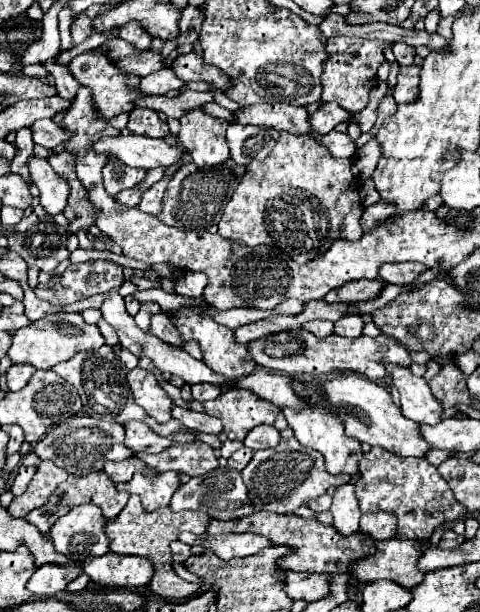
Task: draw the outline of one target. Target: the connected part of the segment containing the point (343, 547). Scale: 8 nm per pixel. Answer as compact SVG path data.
M259 511L235 521L217 521L211 519L207 525L209 535L219 533L257 533L267 537L273 545L289 547L289 553L283 555L277 565L281 569L291 571L307 571L307 573L347 573L349 563L361 559L369 553L375 553L375 541L361 531L345 537L337 533L335 527L327 527L315 519L301 519L297 515L275 515L269 511Z

